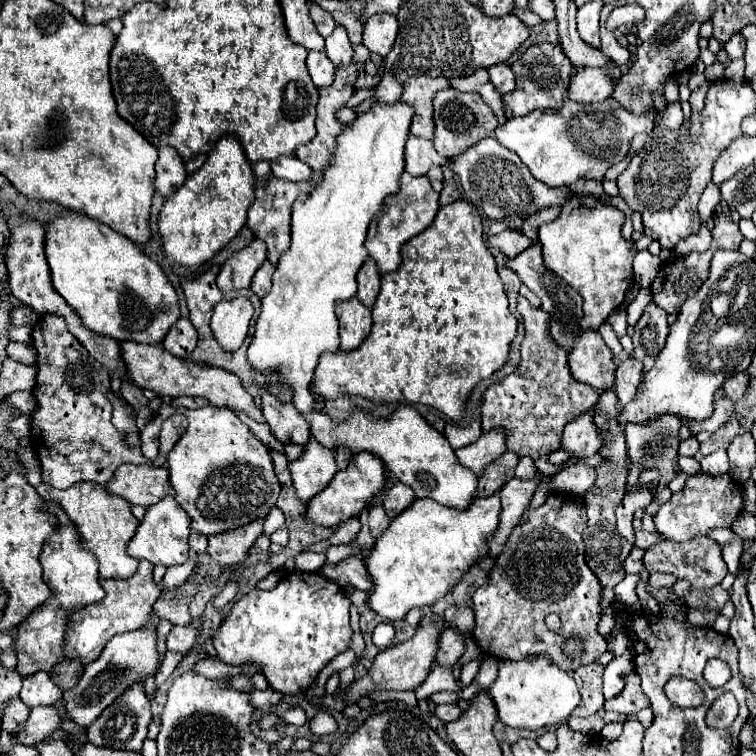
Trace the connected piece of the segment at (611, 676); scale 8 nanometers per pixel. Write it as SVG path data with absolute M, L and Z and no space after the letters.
M629 648L625 654L621 654L619 658L615 658L613 662L609 662L605 666L605 674L603 674L603 696L605 698L613 698L617 696L623 686L625 686L625 676L629 672L635 670L633 664L633 650Z

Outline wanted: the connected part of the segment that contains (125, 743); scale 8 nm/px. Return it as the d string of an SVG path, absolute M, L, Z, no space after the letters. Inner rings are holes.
M135 684L135 688L129 688L111 708L105 708L101 716L87 726L87 740L97 746L109 746L119 750L141 750L143 740L147 738L147 726L151 722L151 704L143 692L143 686Z

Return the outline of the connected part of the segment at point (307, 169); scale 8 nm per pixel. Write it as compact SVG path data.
M281 156L279 160L273 160L271 170L275 178L289 182L307 182L313 178L313 168L301 162L297 156Z

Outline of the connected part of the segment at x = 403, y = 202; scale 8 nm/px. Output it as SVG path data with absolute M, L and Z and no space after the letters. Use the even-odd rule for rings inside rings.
M403 172L399 184L401 184L399 192L387 196L381 210L373 216L373 220L369 224L367 240L365 240L365 248L367 248L369 256L375 260L379 274L395 272L399 268L399 264L401 264L401 246L409 238L423 232L433 222L433 218L439 210L439 194L431 188L427 176L415 178L409 172Z

